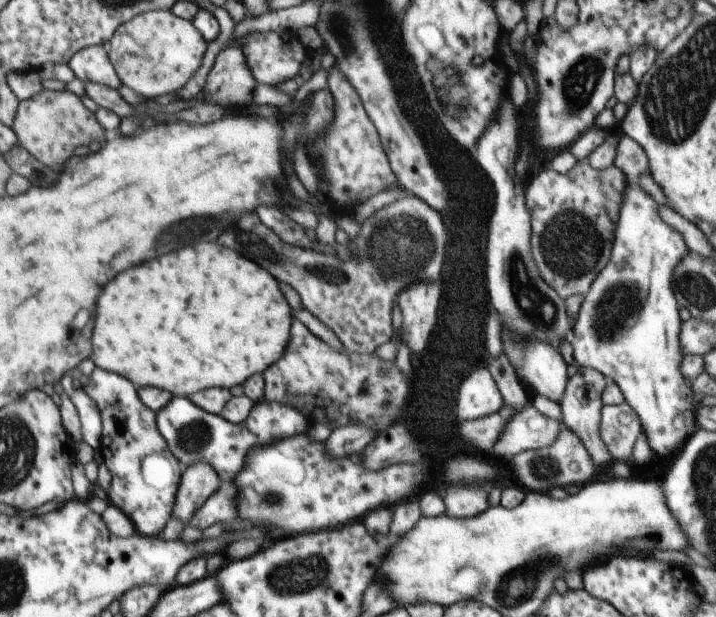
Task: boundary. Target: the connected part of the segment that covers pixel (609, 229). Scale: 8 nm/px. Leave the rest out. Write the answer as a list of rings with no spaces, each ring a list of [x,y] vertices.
[[[586,159],[576,161],[576,164],[565,173],[554,169],[544,170],[534,180],[536,182],[528,184],[526,188],[526,198],[531,213],[531,253],[534,255],[536,266],[539,266],[540,276],[563,299],[572,294],[585,295],[590,290],[592,280],[610,260],[627,176],[614,164],[598,170],[592,168]]]

